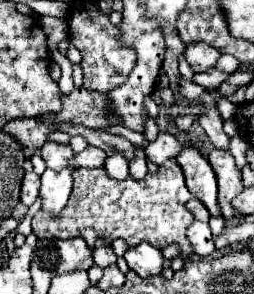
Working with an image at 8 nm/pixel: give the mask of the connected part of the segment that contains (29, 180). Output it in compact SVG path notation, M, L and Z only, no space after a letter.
M35 172L25 174L23 178L23 188L21 188L21 202L25 206L31 206L39 196L39 176Z

